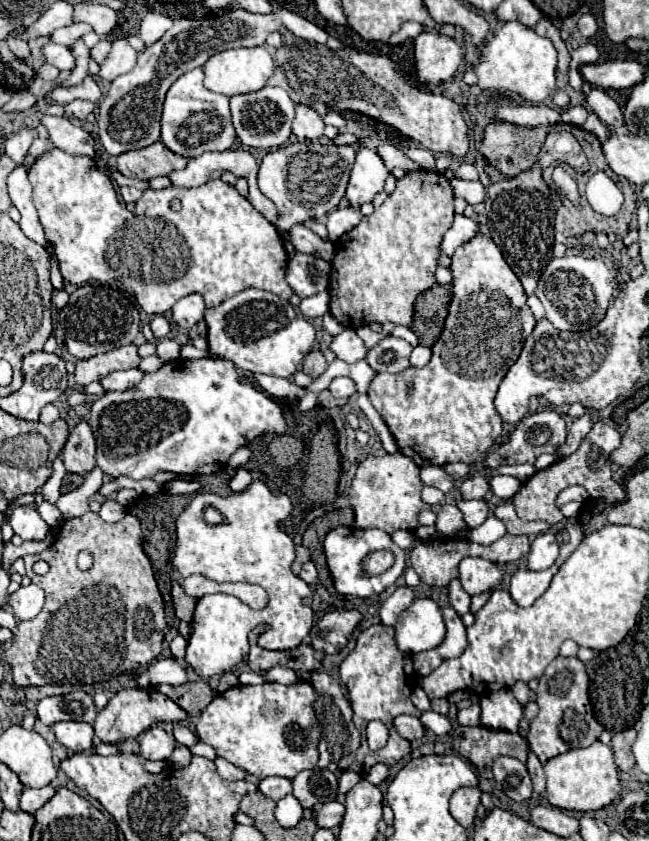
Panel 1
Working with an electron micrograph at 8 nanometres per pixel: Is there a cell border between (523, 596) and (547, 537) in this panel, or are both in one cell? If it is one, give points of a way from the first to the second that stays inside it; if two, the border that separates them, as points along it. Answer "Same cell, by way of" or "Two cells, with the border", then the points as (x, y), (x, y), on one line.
Two cells, with the border (526, 566), (530, 570), (542, 571), (551, 568), (552, 565), (555, 564)

